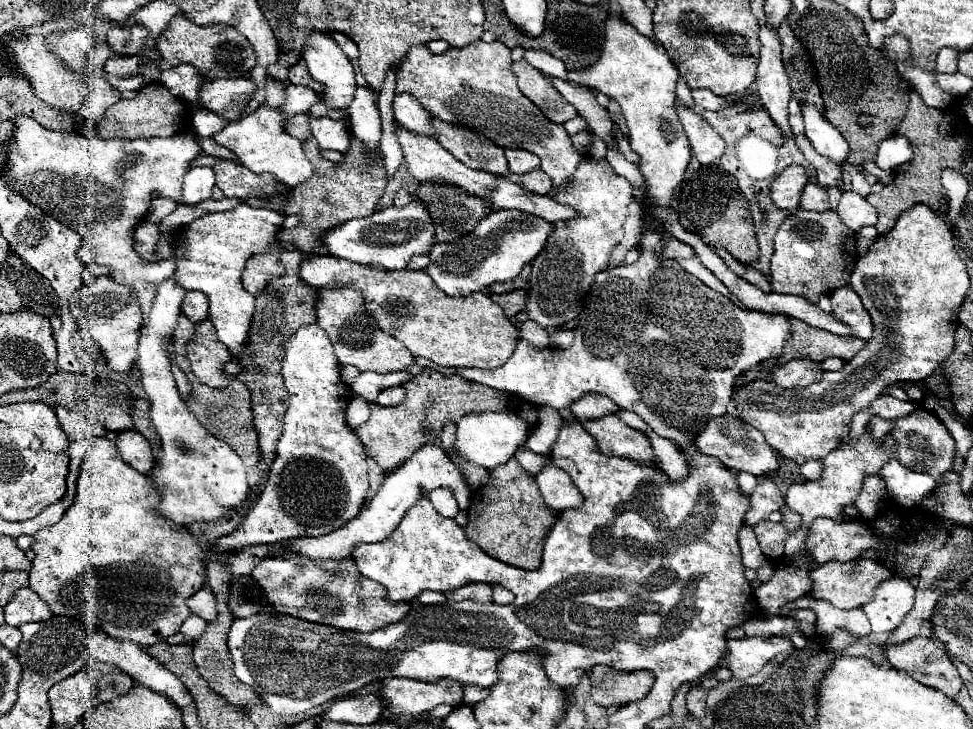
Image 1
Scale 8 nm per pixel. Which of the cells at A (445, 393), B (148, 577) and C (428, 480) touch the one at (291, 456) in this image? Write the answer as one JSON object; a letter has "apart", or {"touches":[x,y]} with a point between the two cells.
{"A":{"touches":[360,442]},"B":{"touches":[200,558]},"C":{"touches":[324,534]}}

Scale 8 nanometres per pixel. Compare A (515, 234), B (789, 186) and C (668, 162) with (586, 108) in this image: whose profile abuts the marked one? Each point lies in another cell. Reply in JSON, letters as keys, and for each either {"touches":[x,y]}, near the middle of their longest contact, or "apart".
{"A":"apart","B":"apart","C":{"touches":[582,84]}}

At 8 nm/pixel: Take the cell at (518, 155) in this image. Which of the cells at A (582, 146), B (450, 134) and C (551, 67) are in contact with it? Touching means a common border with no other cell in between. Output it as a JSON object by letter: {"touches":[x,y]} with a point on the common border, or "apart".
{"A":"apart","B":{"touches":[506,161]},"C":"apart"}

